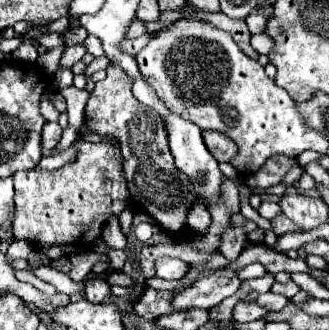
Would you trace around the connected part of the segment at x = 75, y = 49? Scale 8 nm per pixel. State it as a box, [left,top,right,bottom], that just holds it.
[60,44,86,68]

